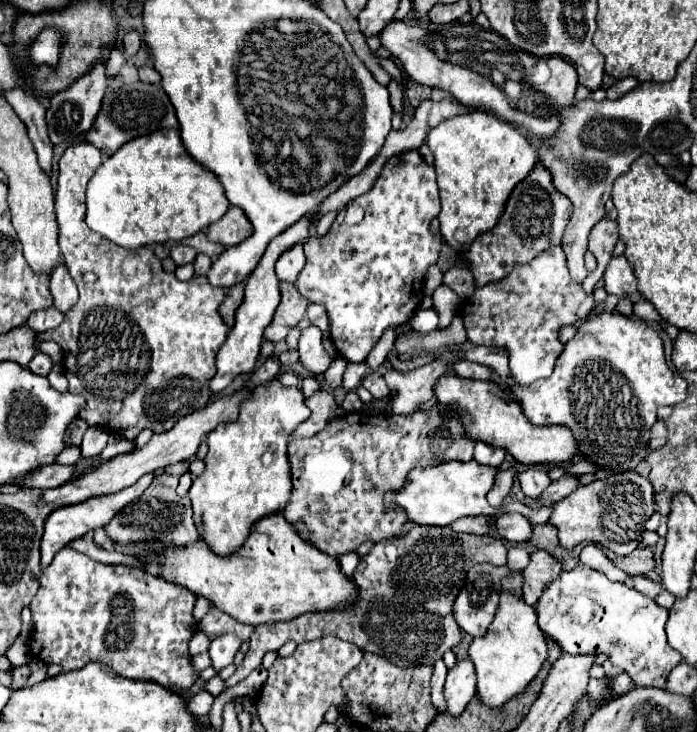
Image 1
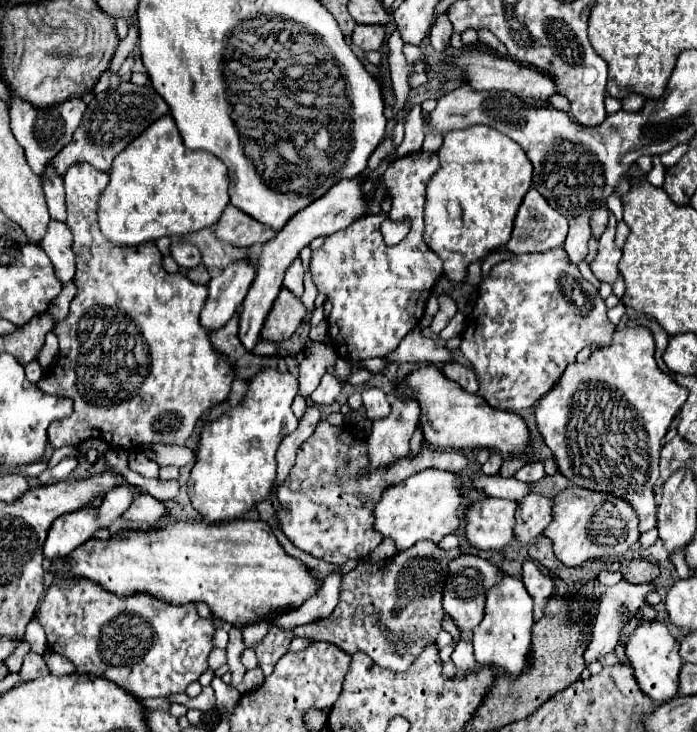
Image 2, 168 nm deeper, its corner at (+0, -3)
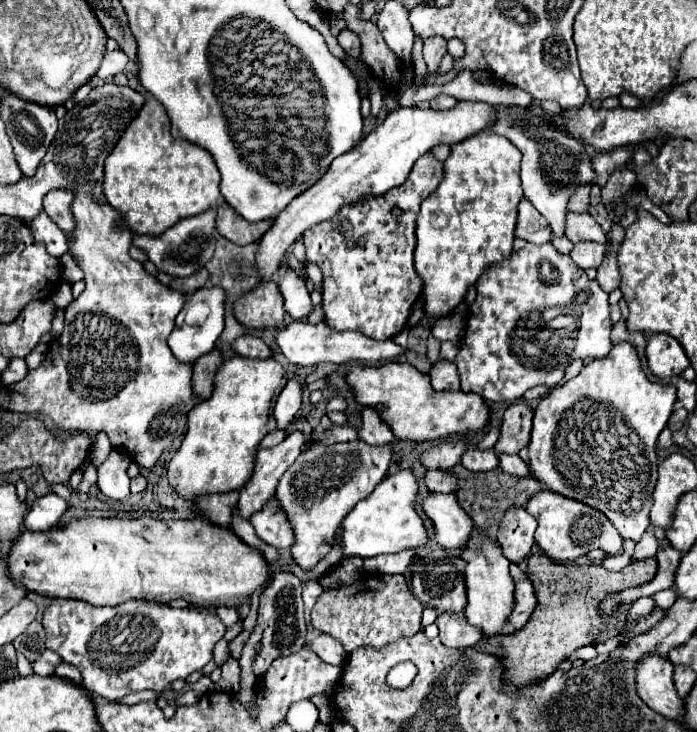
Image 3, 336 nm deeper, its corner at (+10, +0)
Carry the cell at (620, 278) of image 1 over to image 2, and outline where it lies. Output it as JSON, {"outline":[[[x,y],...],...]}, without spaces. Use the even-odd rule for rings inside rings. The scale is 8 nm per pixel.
{"outline":[[[609,212],[609,226],[603,232],[603,236],[599,238],[599,248],[597,248],[597,256],[591,262],[591,270],[593,274],[607,284],[615,284],[617,274],[619,274],[619,260],[621,260],[621,250],[615,246],[615,234],[617,220],[614,214]]]}

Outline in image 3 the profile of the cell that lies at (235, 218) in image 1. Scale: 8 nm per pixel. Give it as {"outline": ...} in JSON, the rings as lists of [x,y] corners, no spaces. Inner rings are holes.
{"outline":[[[227,203],[219,205],[217,209],[217,231],[237,243],[237,245],[249,245],[249,243],[255,243],[263,237],[263,233],[271,227],[271,219],[269,221],[259,221],[259,223],[251,223],[251,221],[245,221],[239,213],[235,213]]]}

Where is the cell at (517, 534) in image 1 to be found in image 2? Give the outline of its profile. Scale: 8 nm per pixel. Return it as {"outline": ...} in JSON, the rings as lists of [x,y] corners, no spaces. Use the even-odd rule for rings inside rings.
{"outline":[[[485,498],[465,510],[465,536],[477,550],[499,550],[513,540],[515,502]]]}

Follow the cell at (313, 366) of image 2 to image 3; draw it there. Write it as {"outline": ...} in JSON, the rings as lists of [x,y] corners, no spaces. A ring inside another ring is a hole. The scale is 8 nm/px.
{"outline":[[[293,375],[289,379],[289,383],[285,385],[285,389],[281,391],[281,395],[277,399],[277,405],[275,405],[275,411],[273,411],[279,429],[287,429],[289,421],[299,411],[299,407],[301,407],[301,393],[303,393],[303,377]]]}

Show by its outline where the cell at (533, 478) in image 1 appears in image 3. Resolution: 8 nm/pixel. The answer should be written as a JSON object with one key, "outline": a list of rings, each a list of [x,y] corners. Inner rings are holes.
{"outline":[[[507,453],[499,455],[499,469],[503,473],[515,475],[515,477],[527,477],[527,475],[531,475],[529,465],[519,455],[507,455]]]}

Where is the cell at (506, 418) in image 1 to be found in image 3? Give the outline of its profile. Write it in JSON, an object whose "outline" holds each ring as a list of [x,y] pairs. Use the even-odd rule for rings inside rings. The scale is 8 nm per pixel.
{"outline":[[[385,363],[379,367],[353,367],[347,375],[355,397],[363,405],[377,407],[383,421],[389,421],[397,439],[435,441],[449,435],[469,435],[481,431],[489,423],[489,409],[485,401],[461,391],[435,391],[429,385],[429,375],[421,373],[409,363]]]}

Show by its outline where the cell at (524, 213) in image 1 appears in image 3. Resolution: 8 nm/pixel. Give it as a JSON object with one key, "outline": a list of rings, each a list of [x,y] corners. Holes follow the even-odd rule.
{"outline":[[[523,199],[519,203],[515,237],[523,239],[527,243],[533,243],[533,245],[543,245],[543,243],[551,241],[551,229],[547,225],[547,221],[539,215],[539,211],[527,199]]]}

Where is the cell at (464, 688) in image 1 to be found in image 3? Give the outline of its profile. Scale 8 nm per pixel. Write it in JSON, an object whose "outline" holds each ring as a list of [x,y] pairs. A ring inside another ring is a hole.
{"outline":[[[443,613],[437,619],[437,627],[441,643],[451,649],[467,649],[481,639],[481,631],[473,629],[473,625],[469,625],[463,615]]]}

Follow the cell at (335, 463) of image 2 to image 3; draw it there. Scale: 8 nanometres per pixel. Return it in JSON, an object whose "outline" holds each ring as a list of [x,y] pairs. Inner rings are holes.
{"outline":[[[275,497],[267,501],[261,511],[251,515],[249,521],[255,527],[257,537],[263,539],[267,545],[275,549],[289,549],[293,545],[293,527],[289,525],[289,517],[281,513],[275,501]]]}

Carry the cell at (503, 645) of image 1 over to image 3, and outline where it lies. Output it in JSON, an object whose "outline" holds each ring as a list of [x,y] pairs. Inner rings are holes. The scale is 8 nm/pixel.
{"outline":[[[475,531],[461,555],[467,561],[465,569],[465,583],[467,583],[467,609],[465,617],[469,625],[479,627],[483,639],[493,639],[501,635],[501,629],[507,625],[513,605],[515,605],[515,585],[509,575],[509,559],[503,557],[499,545],[495,545],[485,533]]]}

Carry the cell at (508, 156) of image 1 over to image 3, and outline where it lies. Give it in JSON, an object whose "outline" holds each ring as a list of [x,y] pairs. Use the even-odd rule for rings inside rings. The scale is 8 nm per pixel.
{"outline":[[[481,131],[473,137],[451,147],[451,155],[447,157],[445,173],[437,189],[421,203],[421,213],[417,217],[417,247],[415,247],[415,269],[423,279],[423,295],[425,295],[425,311],[429,315],[449,315],[455,305],[467,293],[467,287],[473,285],[481,273],[491,265],[509,257],[513,247],[513,231],[517,219],[517,205],[523,197],[519,165],[521,153],[517,147],[495,133]],[[445,215],[445,227],[435,227],[435,219]]]}

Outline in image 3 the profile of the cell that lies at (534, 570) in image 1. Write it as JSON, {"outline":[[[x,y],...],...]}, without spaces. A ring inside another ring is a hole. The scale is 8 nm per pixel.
{"outline":[[[511,565],[511,577],[515,581],[515,599],[517,599],[517,605],[515,605],[513,615],[509,617],[509,623],[515,629],[521,629],[529,621],[529,617],[533,615],[535,605],[537,605],[537,597],[535,597],[535,589],[533,589],[527,573],[521,571],[519,565]]]}

